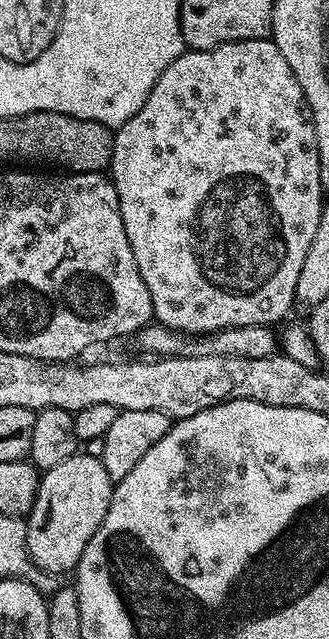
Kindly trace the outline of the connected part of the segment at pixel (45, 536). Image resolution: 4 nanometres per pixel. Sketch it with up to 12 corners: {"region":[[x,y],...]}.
{"region":[[75,454],[44,472],[25,528],[32,566],[72,572],[115,481]]}

